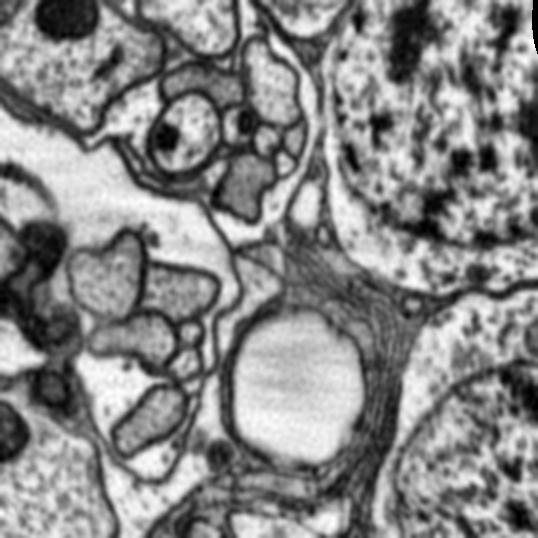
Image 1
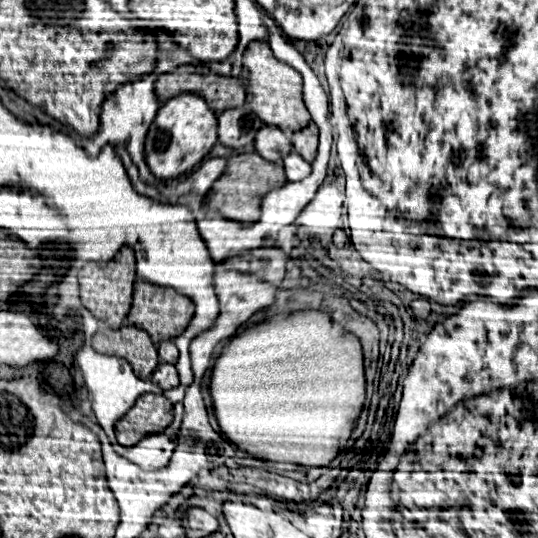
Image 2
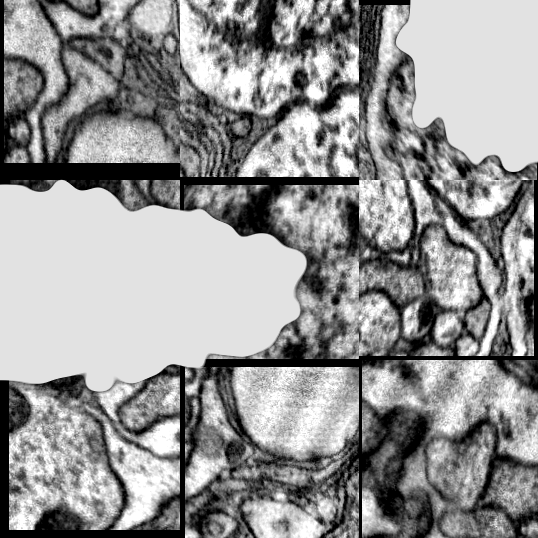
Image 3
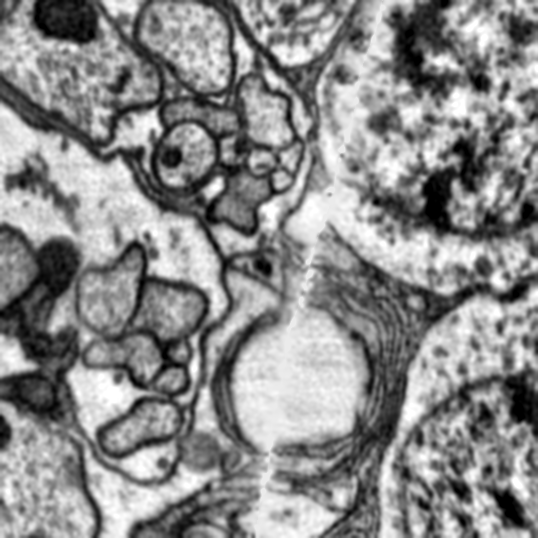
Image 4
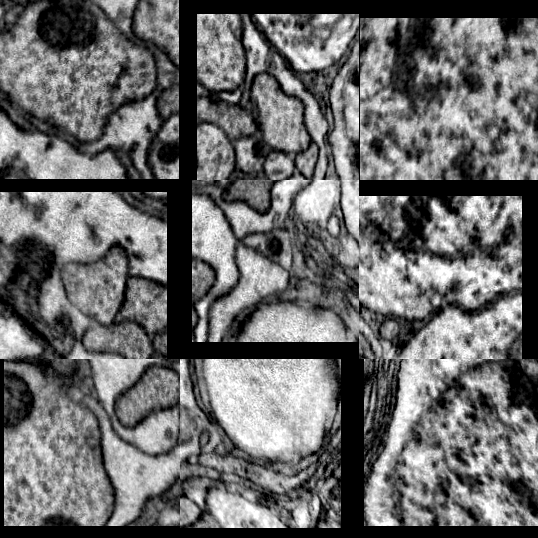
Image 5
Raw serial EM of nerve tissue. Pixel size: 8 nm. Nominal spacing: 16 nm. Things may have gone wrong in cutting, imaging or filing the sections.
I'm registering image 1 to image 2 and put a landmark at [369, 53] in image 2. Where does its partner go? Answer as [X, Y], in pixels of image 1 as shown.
[364, 50]

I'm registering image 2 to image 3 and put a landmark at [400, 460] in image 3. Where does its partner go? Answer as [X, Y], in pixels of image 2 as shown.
[54, 288]

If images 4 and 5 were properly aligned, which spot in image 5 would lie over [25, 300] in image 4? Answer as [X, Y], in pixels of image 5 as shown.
[12, 285]

